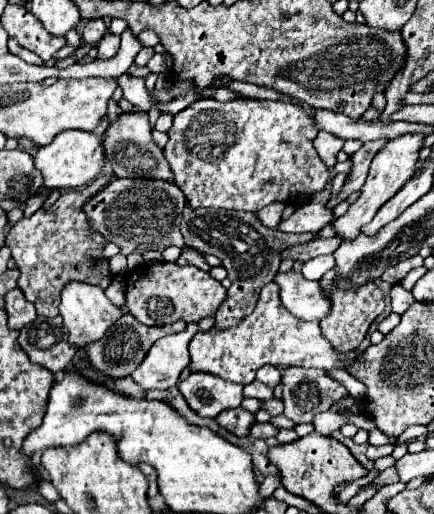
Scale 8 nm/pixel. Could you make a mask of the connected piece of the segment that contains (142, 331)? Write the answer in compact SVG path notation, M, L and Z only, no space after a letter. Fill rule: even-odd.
M122 315L122 319L118 319L118 323L112 327L110 335L106 335L106 339L100 339L98 343L92 343L90 347L86 347L86 355L92 363L92 367L96 371L102 371L106 377L110 379L120 379L120 377L128 377L144 359L144 355L148 353L148 349L154 345L156 339L166 337L170 333L178 333L186 329L186 321L176 321L172 325L164 325L164 327L148 327L138 323L132 315Z

